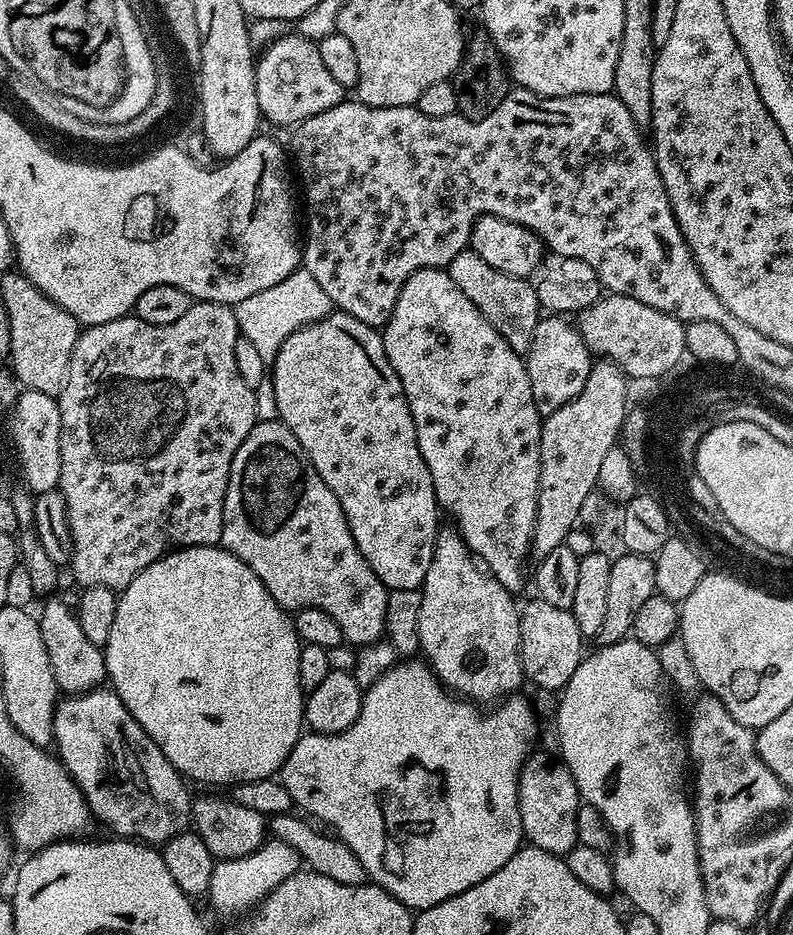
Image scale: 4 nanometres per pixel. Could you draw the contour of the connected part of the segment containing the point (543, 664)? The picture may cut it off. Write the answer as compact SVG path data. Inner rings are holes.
M532 598L528 605L523 605L520 613L520 661L524 679L529 685L537 684L548 692L559 693L570 678L574 678L574 670L578 670L582 659L580 643L578 622L574 622L569 609L550 606L550 602L539 598Z

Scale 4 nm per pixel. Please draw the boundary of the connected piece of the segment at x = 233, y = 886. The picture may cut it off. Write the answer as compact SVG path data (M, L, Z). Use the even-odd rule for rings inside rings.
M272 838L250 854L216 862L206 896L207 899L212 899L213 906L224 916L232 916L235 912L247 913L255 909L260 901L269 892L273 892L283 880L301 871L301 868L300 855L290 846Z

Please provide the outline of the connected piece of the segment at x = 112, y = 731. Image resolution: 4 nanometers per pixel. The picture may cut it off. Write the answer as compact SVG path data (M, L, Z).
M101 686L93 688L90 692L81 692L79 694L68 694L63 697L56 705L56 713L52 715L52 738L54 741L55 755L63 760L69 772L72 773L80 789L84 791L84 796L88 800L88 808L91 810L93 817L97 821L100 820L109 828L109 833L115 834L120 838L127 838L137 842L143 842L149 846L163 846L168 840L185 831L189 827L192 819L192 802L193 797L188 796L189 785L186 783L185 777L180 775L180 771L174 767L166 758L166 754L162 754L162 750L158 750L158 746L146 734L146 730L142 730L142 726L138 726L138 722L130 714L130 710L126 710L126 706L122 702L122 698L118 698L118 694L112 691L111 687Z

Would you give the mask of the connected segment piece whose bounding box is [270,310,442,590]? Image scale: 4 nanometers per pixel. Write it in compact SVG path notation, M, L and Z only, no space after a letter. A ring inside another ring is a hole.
M333 310L329 316L323 316L318 322L298 329L294 334L290 334L290 338L286 338L286 342L282 342L276 359L270 364L270 383L274 390L276 414L280 423L290 429L294 438L298 438L302 450L310 458L314 470L318 470L322 482L326 482L326 486L330 486L330 490L334 490L334 498L338 498L338 502L342 506L342 514L346 514L350 534L354 534L354 542L358 546L362 558L366 558L370 570L374 570L374 574L378 574L378 578L389 590L420 588L426 578L426 570L430 570L442 509L436 502L434 478L430 478L430 470L418 450L414 418L410 414L410 406L406 402L402 382L398 382L398 374L394 374L394 366L390 366L390 358L386 358L383 335L377 329L366 326L366 322L358 322L358 318L354 318L350 314Z

